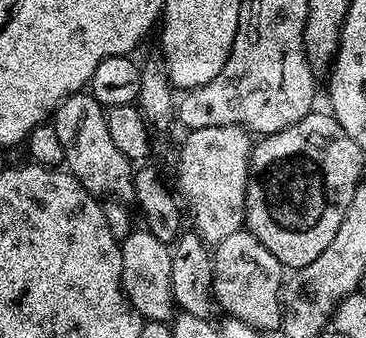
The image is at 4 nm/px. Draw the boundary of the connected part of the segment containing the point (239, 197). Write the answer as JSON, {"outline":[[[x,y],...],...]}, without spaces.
{"outline":[[[233,125],[187,131],[184,136],[183,148],[179,151],[179,187],[177,186],[177,191],[185,204],[185,211],[189,216],[189,223],[193,231],[205,244],[214,245],[225,241],[225,237],[230,237],[232,233],[244,230],[247,221],[245,193],[247,192],[253,139],[245,128]]]}

